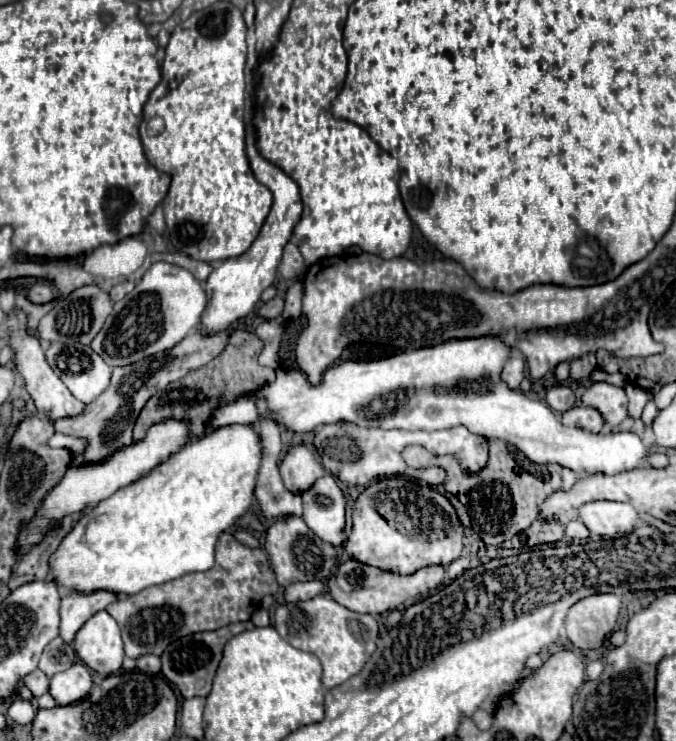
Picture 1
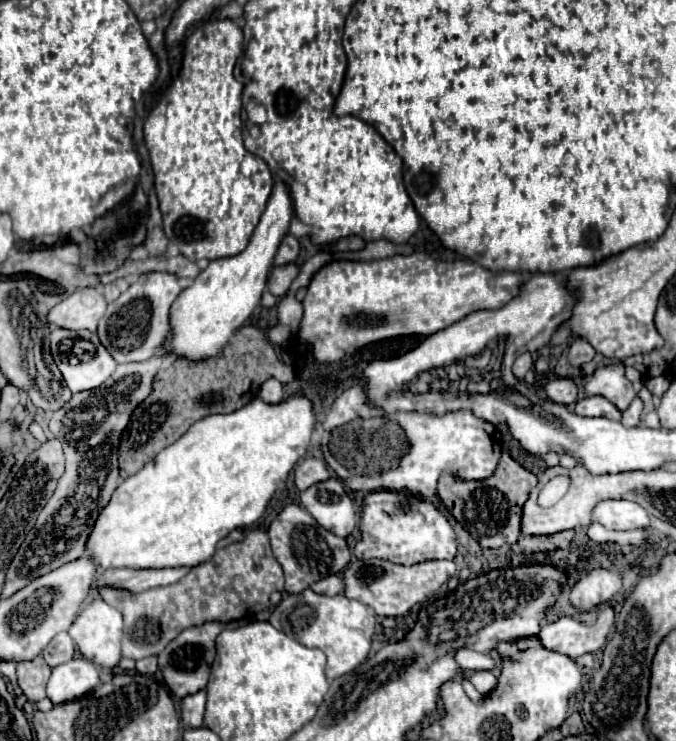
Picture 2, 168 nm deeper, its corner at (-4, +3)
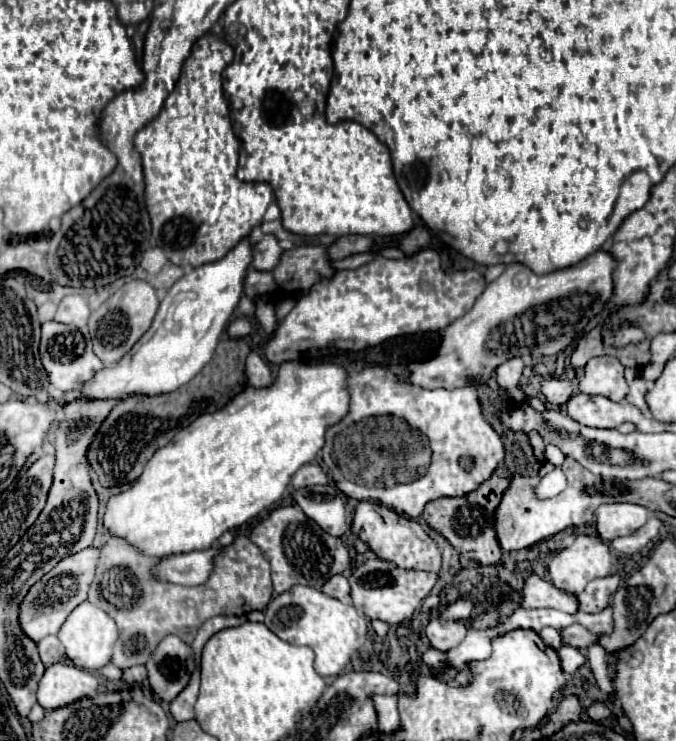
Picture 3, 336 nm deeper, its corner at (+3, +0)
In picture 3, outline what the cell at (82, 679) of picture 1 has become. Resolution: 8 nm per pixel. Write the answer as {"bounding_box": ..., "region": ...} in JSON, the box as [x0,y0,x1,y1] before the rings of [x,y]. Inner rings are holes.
{"bounding_box":[37,662,99,710],"region":[[[57,662],[49,666],[41,678],[37,702],[45,710],[57,710],[75,700],[93,698],[97,694],[97,688],[99,688],[97,676],[77,666]]]}

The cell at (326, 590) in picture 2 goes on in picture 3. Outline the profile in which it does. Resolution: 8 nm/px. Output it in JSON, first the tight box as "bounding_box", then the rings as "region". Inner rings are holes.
{"bounding_box":[323,574,351,602],"region":[[[343,574],[333,576],[329,582],[325,582],[323,592],[329,594],[329,596],[333,596],[333,598],[337,598],[337,600],[343,600],[343,602],[349,600],[349,592],[351,592],[351,588],[349,588],[349,580],[347,580],[347,576],[343,576]]]}

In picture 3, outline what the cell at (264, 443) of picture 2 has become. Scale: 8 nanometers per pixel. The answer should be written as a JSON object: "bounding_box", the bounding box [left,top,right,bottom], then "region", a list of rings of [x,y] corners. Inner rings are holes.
{"bounding_box":[105,362,349,556],"region":[[[283,362],[269,388],[247,386],[219,412],[199,416],[193,424],[179,430],[167,446],[159,448],[131,488],[109,500],[105,528],[109,534],[127,538],[149,556],[183,554],[213,546],[223,532],[245,524],[275,504],[283,496],[291,476],[303,464],[315,460],[325,444],[325,430],[341,422],[349,412],[347,380],[349,374],[335,362]]]}

